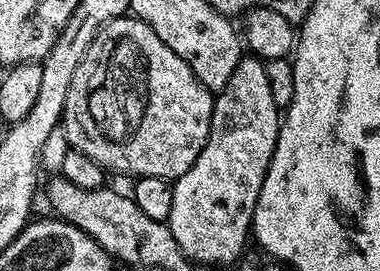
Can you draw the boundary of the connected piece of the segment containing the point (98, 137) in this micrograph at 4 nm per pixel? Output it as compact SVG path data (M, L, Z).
M124 16L109 20L109 24L105 24L99 29L93 44L89 44L81 64L77 64L77 72L73 72L73 80L69 84L69 96L65 96L61 125L64 128L70 149L89 156L89 160L102 166L104 171L116 170L119 174L131 174L130 176L135 178L157 176L158 178L174 180L191 167L197 160L201 148L205 148L207 137L211 134L211 113L214 107L215 100L212 91L206 90L202 86L197 80L197 76L189 68L189 64L185 64L185 60L181 60L181 56L177 56L177 52L173 52L173 48L169 48L169 44L165 44L165 40L161 40L161 36L157 36L157 32L153 32L153 28L149 28L149 24L145 24L134 16Z

